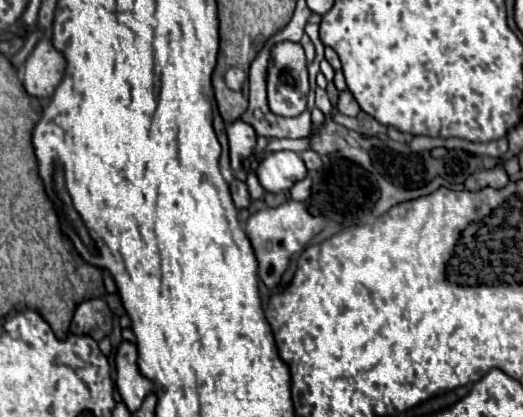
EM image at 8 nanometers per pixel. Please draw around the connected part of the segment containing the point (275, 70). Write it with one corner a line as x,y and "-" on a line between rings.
279,42
271,50
267,70
267,98
269,108
277,116
297,116
307,108
307,78
301,80
307,70
305,52
299,44

